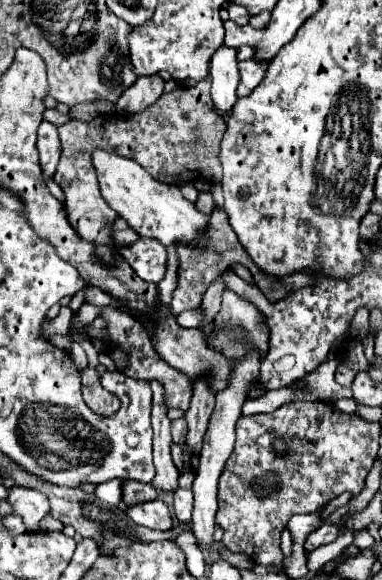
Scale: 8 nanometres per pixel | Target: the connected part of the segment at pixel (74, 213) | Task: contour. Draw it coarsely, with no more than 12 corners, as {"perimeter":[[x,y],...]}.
{"perimeter":[[205,80],[133,116],[57,126],[71,226],[113,262],[91,152],[181,186],[219,180],[227,126]]}

